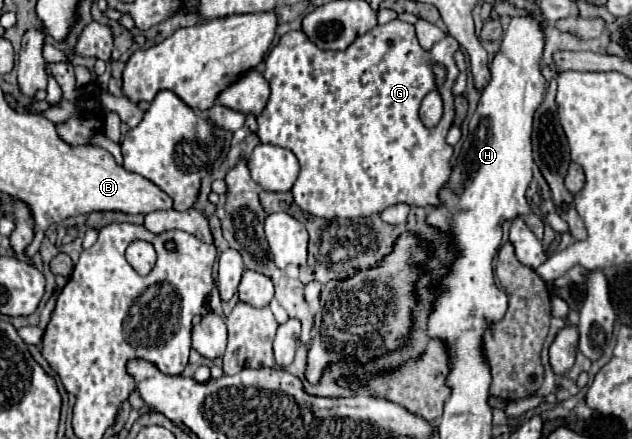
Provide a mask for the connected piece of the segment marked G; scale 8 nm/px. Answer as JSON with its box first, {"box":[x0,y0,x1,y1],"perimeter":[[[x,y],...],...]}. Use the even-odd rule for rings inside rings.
{"box":[256,19,458,219],"perimeter":[[[398,19],[376,25],[368,33],[356,37],[344,51],[318,49],[302,31],[290,31],[280,37],[266,59],[264,79],[270,85],[270,99],[258,115],[256,135],[262,143],[290,149],[298,157],[300,175],[292,187],[292,195],[302,211],[324,219],[354,219],[382,213],[382,209],[396,203],[406,203],[410,207],[442,205],[438,193],[452,175],[450,159],[454,149],[446,143],[446,133],[456,113],[452,85],[458,77],[458,67],[454,65],[454,51],[458,47],[458,41],[446,35],[432,51],[424,51],[414,35],[414,25]],[[432,61],[442,63],[448,77],[440,87],[444,115],[436,127],[428,129],[420,121],[418,109],[424,95],[436,87],[430,67]]]}

